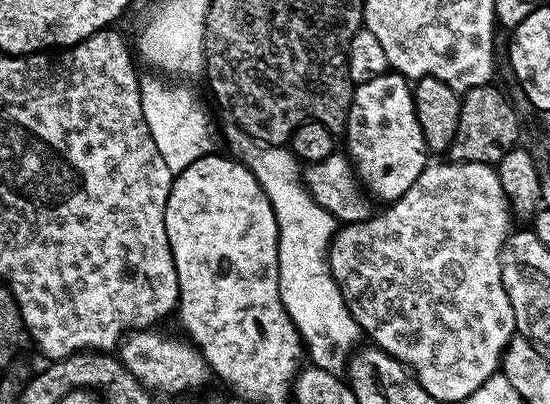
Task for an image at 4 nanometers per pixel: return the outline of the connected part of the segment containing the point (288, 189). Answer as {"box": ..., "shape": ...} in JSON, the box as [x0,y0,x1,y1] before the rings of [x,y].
{"box":[227,123,360,374],"shape":[[[233,123],[227,126],[229,156],[247,165],[252,175],[256,175],[276,215],[278,286],[284,311],[288,311],[292,323],[298,328],[308,361],[310,357],[309,364],[315,369],[341,374],[347,368],[352,354],[359,348],[360,330],[358,321],[350,314],[344,295],[330,270],[330,240],[338,232],[339,222],[335,221],[334,214],[316,203],[316,199],[306,188],[300,162],[289,148],[252,139]]]}

